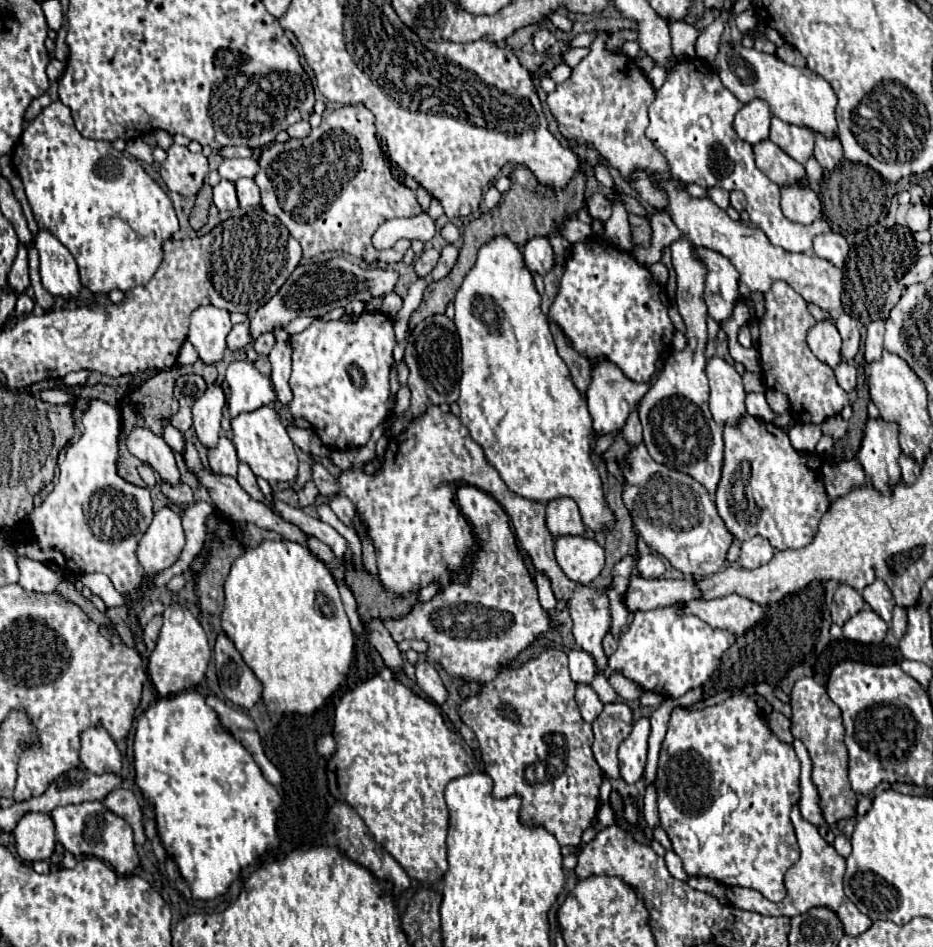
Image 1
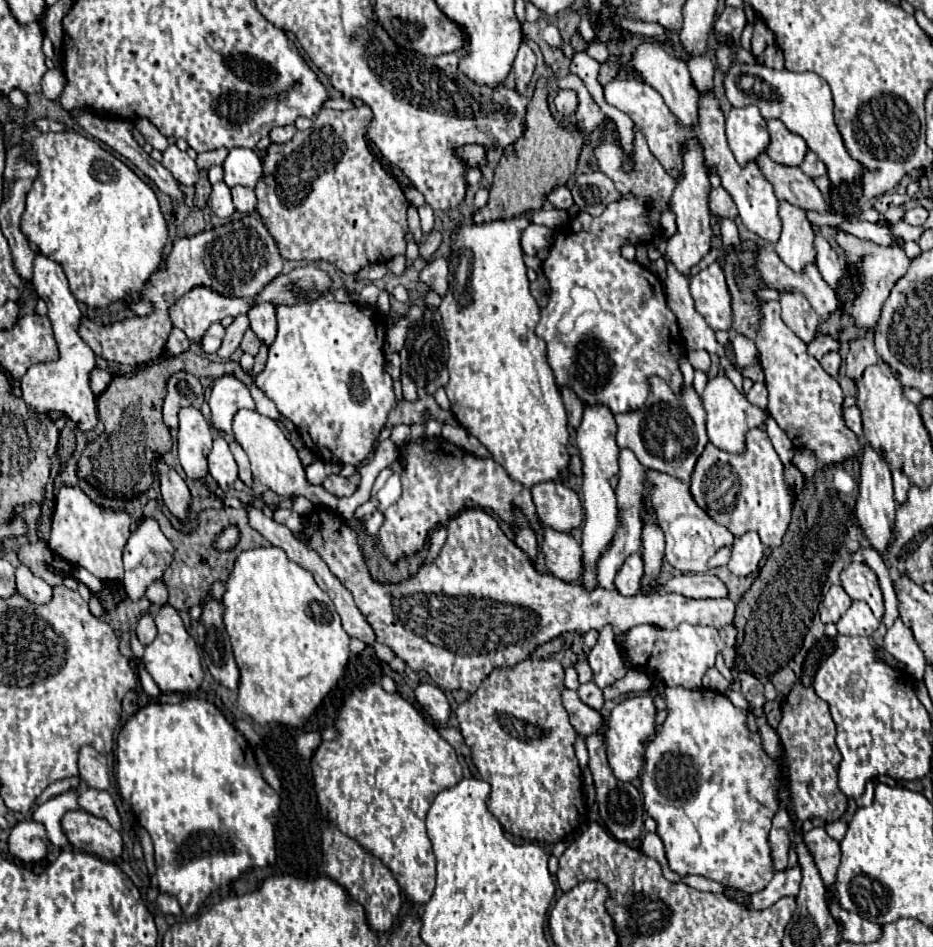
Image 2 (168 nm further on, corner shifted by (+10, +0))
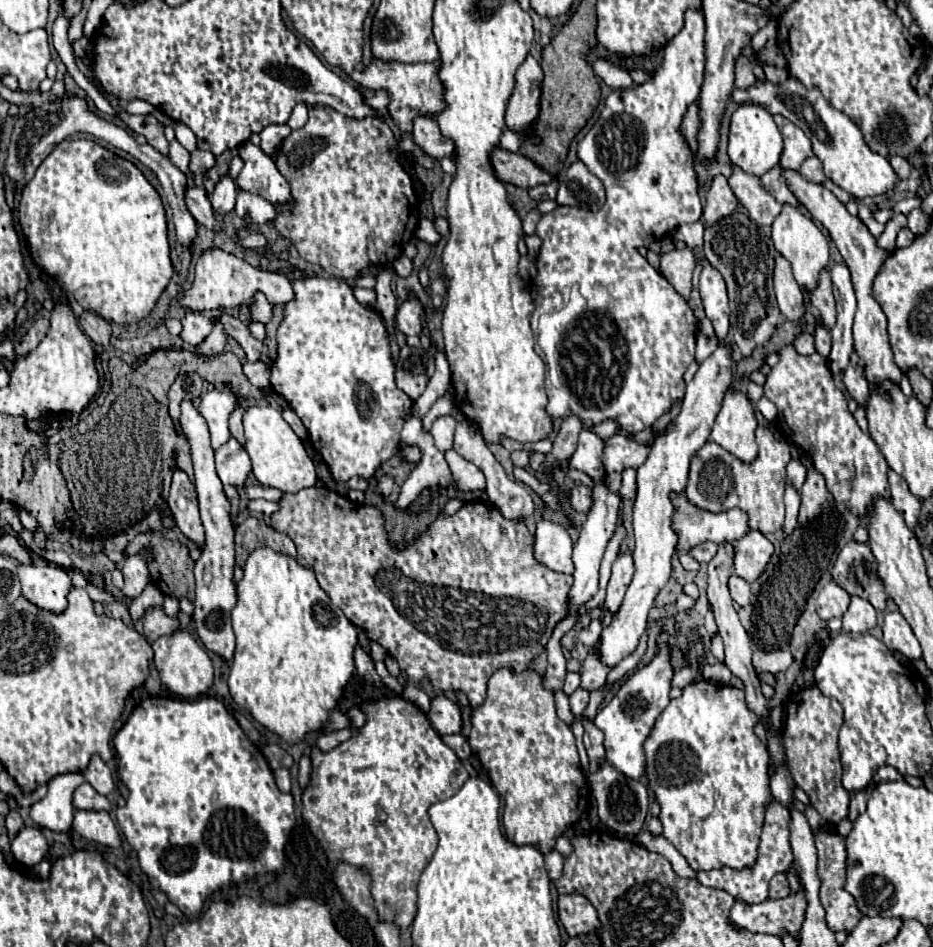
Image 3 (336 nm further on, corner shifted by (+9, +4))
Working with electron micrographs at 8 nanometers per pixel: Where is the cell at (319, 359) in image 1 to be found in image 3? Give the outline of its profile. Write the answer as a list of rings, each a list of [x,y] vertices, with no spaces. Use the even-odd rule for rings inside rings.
[[[310,277],[294,281],[292,287],[296,297],[286,305],[286,315],[276,335],[278,357],[272,365],[272,389],[280,393],[302,419],[336,483],[346,485],[350,477],[372,479],[382,463],[402,453],[400,431],[406,415],[412,411],[412,399],[400,391],[394,381],[394,361],[386,325],[374,309],[362,307],[356,301],[352,287],[342,279]]]

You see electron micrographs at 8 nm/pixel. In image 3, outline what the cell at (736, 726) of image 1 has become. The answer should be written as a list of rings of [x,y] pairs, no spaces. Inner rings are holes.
[[[696,681],[684,687],[678,699],[670,701],[644,743],[646,775],[662,807],[662,835],[686,857],[694,871],[718,867],[742,869],[756,861],[764,811],[772,801],[768,787],[768,751],[754,733],[756,721],[758,717],[748,709],[742,689]]]

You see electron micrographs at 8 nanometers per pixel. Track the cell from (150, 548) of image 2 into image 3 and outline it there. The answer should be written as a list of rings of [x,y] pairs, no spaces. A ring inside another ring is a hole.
[[[144,549],[140,555],[126,557],[126,561],[124,561],[124,567],[122,567],[122,573],[124,573],[122,593],[128,599],[136,599],[144,591],[144,587],[150,583],[150,573],[148,573],[148,565],[146,565],[148,557],[150,557],[150,551]]]

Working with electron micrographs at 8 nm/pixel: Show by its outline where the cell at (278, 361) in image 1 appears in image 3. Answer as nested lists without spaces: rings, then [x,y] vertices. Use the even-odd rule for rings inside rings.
[[[212,247],[208,251],[204,251],[202,255],[198,255],[194,285],[180,299],[180,305],[190,307],[190,309],[198,309],[198,311],[202,311],[202,309],[210,309],[210,311],[232,309],[236,305],[250,305],[256,291],[262,291],[268,297],[268,301],[274,305],[288,303],[290,299],[294,299],[292,283],[284,275],[256,269],[240,257],[226,253],[218,247]]]

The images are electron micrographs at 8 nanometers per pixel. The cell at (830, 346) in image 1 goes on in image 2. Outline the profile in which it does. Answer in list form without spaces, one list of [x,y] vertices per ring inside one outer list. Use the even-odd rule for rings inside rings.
[[[781,293],[781,309],[785,325],[803,341],[811,343],[817,339],[821,317],[801,293]]]

